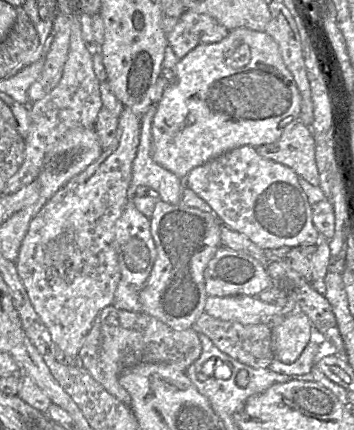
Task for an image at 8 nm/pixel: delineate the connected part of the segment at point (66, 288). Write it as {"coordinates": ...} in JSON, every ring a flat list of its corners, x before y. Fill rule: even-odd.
{"coordinates":[[123,108,114,143,84,171,61,187,31,220,21,243,16,269,29,300,48,329,53,343,68,357,78,357,81,345,99,312,113,303,120,280,114,238,115,224,127,203,132,167,141,133,141,117]]}

